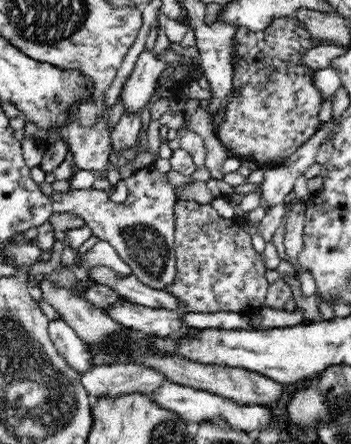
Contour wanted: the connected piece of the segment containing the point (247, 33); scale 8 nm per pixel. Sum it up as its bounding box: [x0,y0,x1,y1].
[215,16,331,168]

